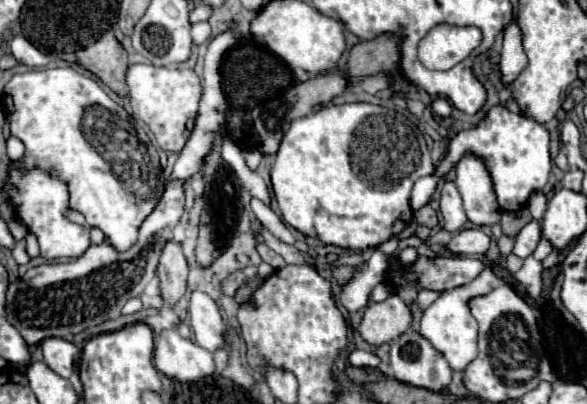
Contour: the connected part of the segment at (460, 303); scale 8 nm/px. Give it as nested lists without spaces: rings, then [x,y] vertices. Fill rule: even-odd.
[[[484,268],[472,282],[442,292],[434,300],[434,304],[424,310],[422,320],[420,320],[420,334],[426,340],[430,340],[430,344],[438,352],[444,354],[444,358],[448,360],[452,370],[464,370],[478,356],[478,324],[470,316],[468,300],[472,300],[476,296],[482,296],[482,294],[488,294],[494,288],[498,288],[500,284],[502,284],[502,280],[498,276],[494,276],[494,272],[490,268]]]

